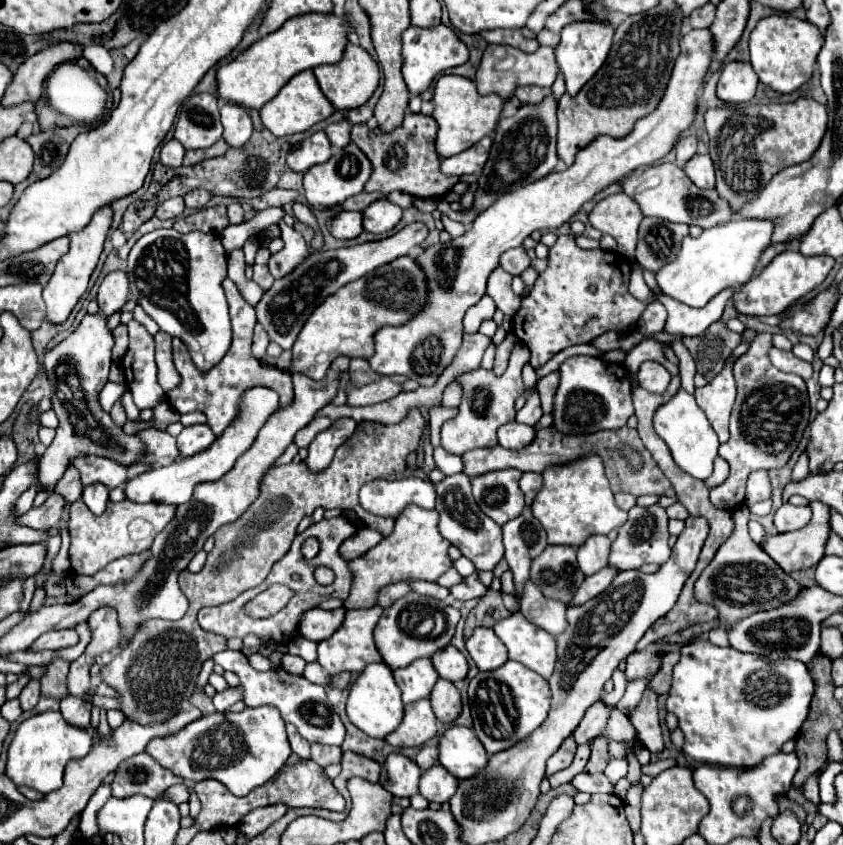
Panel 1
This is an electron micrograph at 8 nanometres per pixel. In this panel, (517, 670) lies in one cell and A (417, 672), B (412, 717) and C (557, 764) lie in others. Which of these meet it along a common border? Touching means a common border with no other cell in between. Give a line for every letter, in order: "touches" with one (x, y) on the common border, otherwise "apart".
A: apart
B: apart
C: apart

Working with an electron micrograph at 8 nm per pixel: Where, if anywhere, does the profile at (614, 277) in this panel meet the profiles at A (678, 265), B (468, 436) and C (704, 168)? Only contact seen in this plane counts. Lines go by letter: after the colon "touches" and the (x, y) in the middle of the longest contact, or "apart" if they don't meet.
A: apart
B: touches (526, 347)
C: apart

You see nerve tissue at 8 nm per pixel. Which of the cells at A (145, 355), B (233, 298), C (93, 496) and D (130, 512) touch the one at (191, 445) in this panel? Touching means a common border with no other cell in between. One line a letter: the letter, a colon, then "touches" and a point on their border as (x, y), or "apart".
A: apart
B: touches (211, 429)
C: apart
D: apart

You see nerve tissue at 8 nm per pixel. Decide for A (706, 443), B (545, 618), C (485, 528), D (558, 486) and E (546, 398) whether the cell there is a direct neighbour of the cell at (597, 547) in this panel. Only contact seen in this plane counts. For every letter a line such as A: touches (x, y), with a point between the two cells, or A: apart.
A: apart
B: apart
C: apart
D: touches (589, 537)
E: apart

